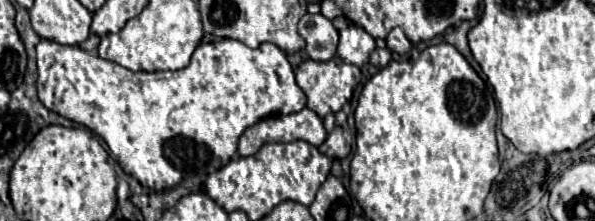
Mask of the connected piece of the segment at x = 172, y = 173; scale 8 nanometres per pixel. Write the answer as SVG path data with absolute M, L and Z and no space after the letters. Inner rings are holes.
M41 39L41 41L35 45L35 53L37 53L37 73L39 73L39 77L37 77L37 91L39 91L39 95L41 95L41 103L43 103L47 109L59 113L61 117L67 117L67 119L71 119L71 121L75 121L75 123L79 123L79 125L85 125L89 131L95 131L95 133L107 143L109 151L117 157L121 169L123 169L127 175L135 177L141 185L145 185L145 187L149 187L149 189L155 189L155 191L161 191L161 189L165 189L165 187L173 187L173 185L181 183L183 179L195 177L195 175L199 175L199 173L203 173L203 175L215 173L217 169L221 169L223 165L227 165L227 163L235 157L239 137L241 137L241 133L243 133L247 127L255 125L255 121L259 121L259 119L263 119L263 117L267 117L267 115L271 115L271 113L277 113L277 111L297 113L297 111L301 111L301 109L305 107L305 103L307 103L305 93L303 93L303 91L299 89L299 85L295 83L295 73L293 73L291 65L289 65L285 53L283 53L277 45L273 45L273 43L261 43L257 49L251 49L251 47L247 47L245 43L235 41L235 39L219 39L219 41L215 41L215 43L203 43L203 45L199 45L199 47L195 49L195 53L191 55L191 63L189 63L187 67L183 67L183 69L179 69L179 71L155 71L155 73L147 73L147 71L137 71L137 73L133 73L133 71L129 71L129 69L125 69L125 67L121 67L121 65L117 65L117 63L113 63L113 61L101 59L99 55L91 55L91 53L83 51L81 47L61 45L61 43L51 41L51 39Z

